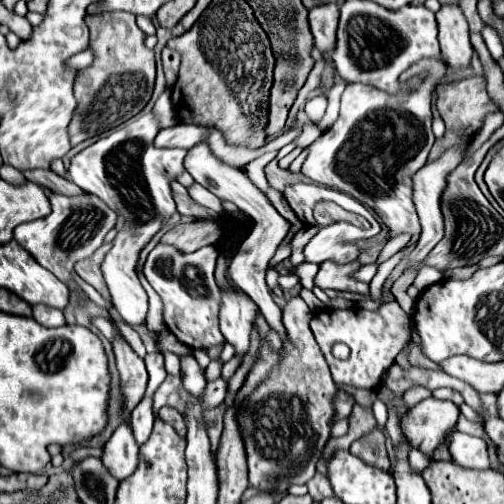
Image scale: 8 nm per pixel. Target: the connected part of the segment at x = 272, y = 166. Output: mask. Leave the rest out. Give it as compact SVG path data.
M277 159L271 161L267 167L265 167L265 173L267 173L267 179L269 179L269 185L277 191L283 191L287 185L293 185L293 183L309 183L309 179L301 173L291 173L289 169L281 169Z

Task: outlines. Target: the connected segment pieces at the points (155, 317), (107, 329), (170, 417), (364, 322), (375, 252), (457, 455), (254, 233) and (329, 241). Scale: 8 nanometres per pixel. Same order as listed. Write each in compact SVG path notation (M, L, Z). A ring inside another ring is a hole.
M143 275L139 277L141 279L141 284L145 289L147 295L149 295L149 305L151 305L151 331L157 335L159 331L163 331L165 329L165 323L163 323L163 319L161 319L161 301L159 301L159 297L155 295L155 291L149 282Z
M93 317L91 325L95 325L109 341L113 341L113 327L111 327L111 323L105 317Z
M161 407L161 409L157 411L157 415L159 415L159 419L163 419L165 423L171 423L173 429L175 429L181 437L187 435L185 419L183 419L183 415L181 415L177 409L173 409L173 407Z
M397 301L381 303L377 311L365 309L345 309L345 311L321 311L311 319L311 331L329 363L335 383L345 383L361 389L373 389L379 385L383 373L395 363L395 357L403 345L411 339L409 315L399 307ZM335 343L345 343L351 349L349 359L341 361L333 357L331 347Z
M376 216L376 219L381 224L380 233L371 237L371 239L367 239L367 241L359 241L359 243L357 243L359 249L363 251L363 255L359 257L359 263L361 263L361 265L365 265L365 263L375 263L375 261L377 261L377 257L379 257L379 253L381 253L381 249L383 249L383 239L387 237L386 225L379 217Z
M453 431L449 453L451 453L453 461L465 469L475 469L475 471L491 469L487 445L479 437L473 437L473 435L467 435L461 431Z
M205 141L197 143L195 147L191 147L191 149L187 151L185 167L187 167L187 171L193 175L193 179L195 179L199 185L207 187L211 193L215 193L215 195L217 195L219 199L223 199L223 201L233 201L247 217L251 217L253 227L251 227L249 235L239 243L237 251L235 251L233 257L231 257L229 277L231 277L231 281L233 281L237 287L241 287L241 291L245 291L245 293L259 305L259 311L261 311L263 317L267 319L269 327L275 329L275 331L281 335L281 339L285 339L285 335L283 335L283 323L281 323L281 309L275 305L273 295L271 295L271 291L269 291L269 287L267 287L267 283L265 283L265 271L267 271L269 261L271 261L271 257L275 255L277 247L279 247L281 241L285 239L285 235L287 235L287 231L289 231L289 223L277 213L277 209L275 209L275 207L267 201L267 197L249 181L249 177L247 177L243 171L239 171L239 169L235 169L235 167L231 167L231 165L221 163L221 161L211 153L211 149L209 149L209 145L207 145Z
M333 223L320 229L315 233L315 237L303 247L305 261L320 264L331 260L337 264L346 264L358 258L360 250L355 244L348 247L331 237L331 225Z

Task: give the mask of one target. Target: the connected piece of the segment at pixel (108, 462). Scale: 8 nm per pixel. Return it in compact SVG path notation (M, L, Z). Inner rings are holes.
M125 423L119 425L117 431L111 435L111 439L103 445L101 463L117 481L123 481L135 471L137 453L139 453L139 445L131 435L131 427Z

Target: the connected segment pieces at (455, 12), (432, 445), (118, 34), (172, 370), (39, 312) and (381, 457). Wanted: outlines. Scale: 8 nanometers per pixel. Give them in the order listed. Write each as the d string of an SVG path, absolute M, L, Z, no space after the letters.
M441 5L437 11L439 43L443 59L451 67L467 67L473 47L469 43L469 25L459 5Z
M427 397L407 411L407 415L401 419L401 427L409 447L417 447L429 459L433 459L433 451L447 439L457 419L459 407L453 401Z
M107 11L101 15L87 15L95 61L91 67L81 69L75 79L77 111L69 127L71 145L97 137L127 119L135 117L151 99L155 83L155 53L145 47L145 33L137 27L135 15L123 11Z
M163 351L163 356L165 360L165 369L167 373L173 376L180 375L180 359L177 355L173 355L173 353L169 353L169 351Z
M33 305L33 319L43 327L61 327L65 325L63 311L53 309L49 305Z
M373 429L371 433L363 435L359 441L355 441L349 449L355 457L367 461L373 467L379 467L383 471L389 471L391 463L385 451L385 435L381 429Z

